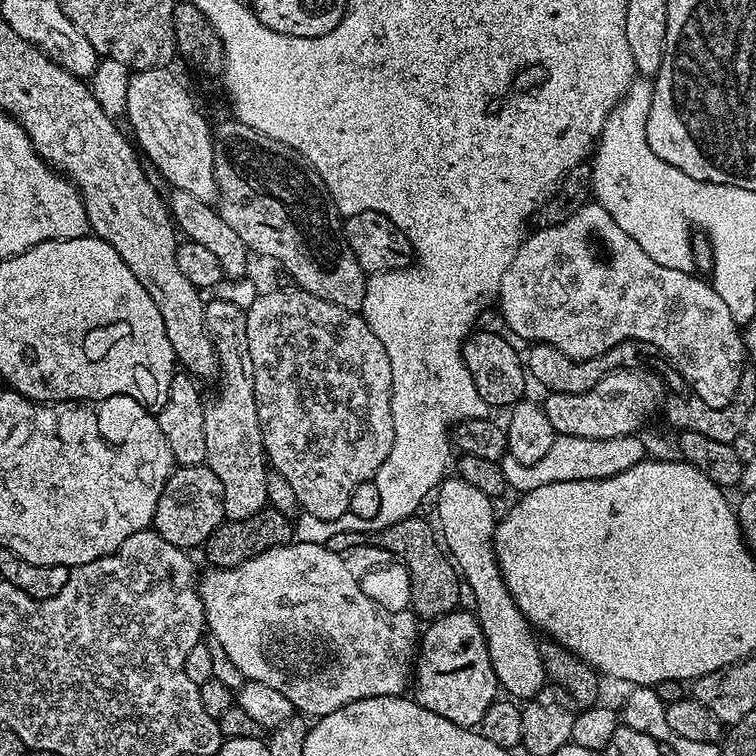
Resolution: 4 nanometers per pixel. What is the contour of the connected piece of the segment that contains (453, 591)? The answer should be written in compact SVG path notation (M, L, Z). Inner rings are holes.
M414 515L402 519L401 522L396 522L393 526L374 533L359 532L355 528L340 530L326 540L326 546L332 552L344 554L347 553L347 548L362 546L367 540L372 545L394 554L393 557L401 560L403 565L408 568L409 577L412 580L410 608L417 617L444 616L447 612L457 611L461 607L462 577L440 543L435 527L433 525L431 527L422 519L422 516Z

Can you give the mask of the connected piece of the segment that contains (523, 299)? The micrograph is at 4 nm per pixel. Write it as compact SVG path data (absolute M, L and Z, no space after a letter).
M595 202L583 204L561 224L535 230L532 237L529 235L521 243L500 283L498 305L514 335L532 344L554 346L575 360L594 358L628 340L641 340L660 348L662 355L672 359L671 367L680 373L685 385L690 386L691 395L702 398L706 406L725 408L735 398L740 380L746 375L742 332L729 307L707 279L692 272L670 270L670 266L658 266Z

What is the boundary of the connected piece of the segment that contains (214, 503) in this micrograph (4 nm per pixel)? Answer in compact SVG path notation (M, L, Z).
M185 464L177 467L166 482L158 498L158 510L152 519L152 528L174 546L185 550L199 549L208 541L210 534L223 524L224 495L218 474L204 464Z

